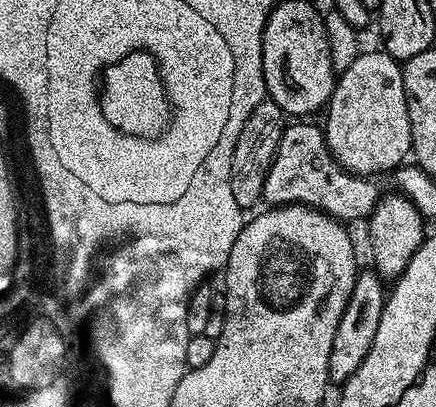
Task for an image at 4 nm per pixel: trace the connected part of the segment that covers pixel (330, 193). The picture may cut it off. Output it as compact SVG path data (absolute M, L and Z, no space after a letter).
M292 123L285 128L278 151L272 160L270 171L266 175L264 184L263 200L269 206L278 205L308 205L312 209L321 209L324 213L329 213L341 223L367 219L372 213L372 208L378 200L375 180L364 175L349 173L332 158L332 153L328 149L328 144L324 141L324 131L319 124L304 125L308 123Z

